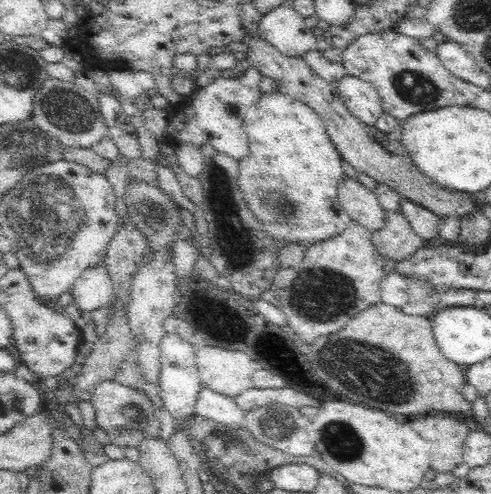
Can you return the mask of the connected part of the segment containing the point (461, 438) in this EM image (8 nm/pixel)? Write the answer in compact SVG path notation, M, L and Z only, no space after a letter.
M425 414L412 428L432 444L430 468L436 473L452 473L463 463L463 445L469 432L462 421L446 414Z

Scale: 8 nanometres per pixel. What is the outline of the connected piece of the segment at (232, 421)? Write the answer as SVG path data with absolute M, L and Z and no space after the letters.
M201 385L195 404L195 413L232 429L246 428L245 411L230 397Z

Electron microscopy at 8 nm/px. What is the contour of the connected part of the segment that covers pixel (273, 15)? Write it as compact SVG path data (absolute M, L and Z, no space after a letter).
M290 3L262 14L257 34L286 56L302 56L306 51L317 50L311 30Z

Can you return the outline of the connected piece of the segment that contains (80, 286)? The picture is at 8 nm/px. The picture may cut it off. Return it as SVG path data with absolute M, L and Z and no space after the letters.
M105 262L94 264L81 272L73 284L71 294L80 312L92 312L107 306L113 297L113 280Z

